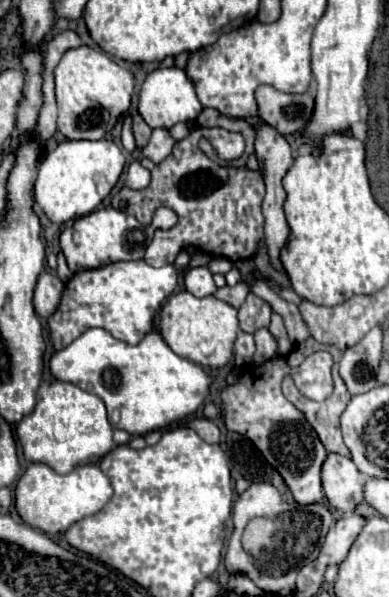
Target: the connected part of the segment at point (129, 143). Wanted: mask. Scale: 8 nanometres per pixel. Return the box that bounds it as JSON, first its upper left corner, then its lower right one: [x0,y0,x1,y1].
[122,118,136,152]

